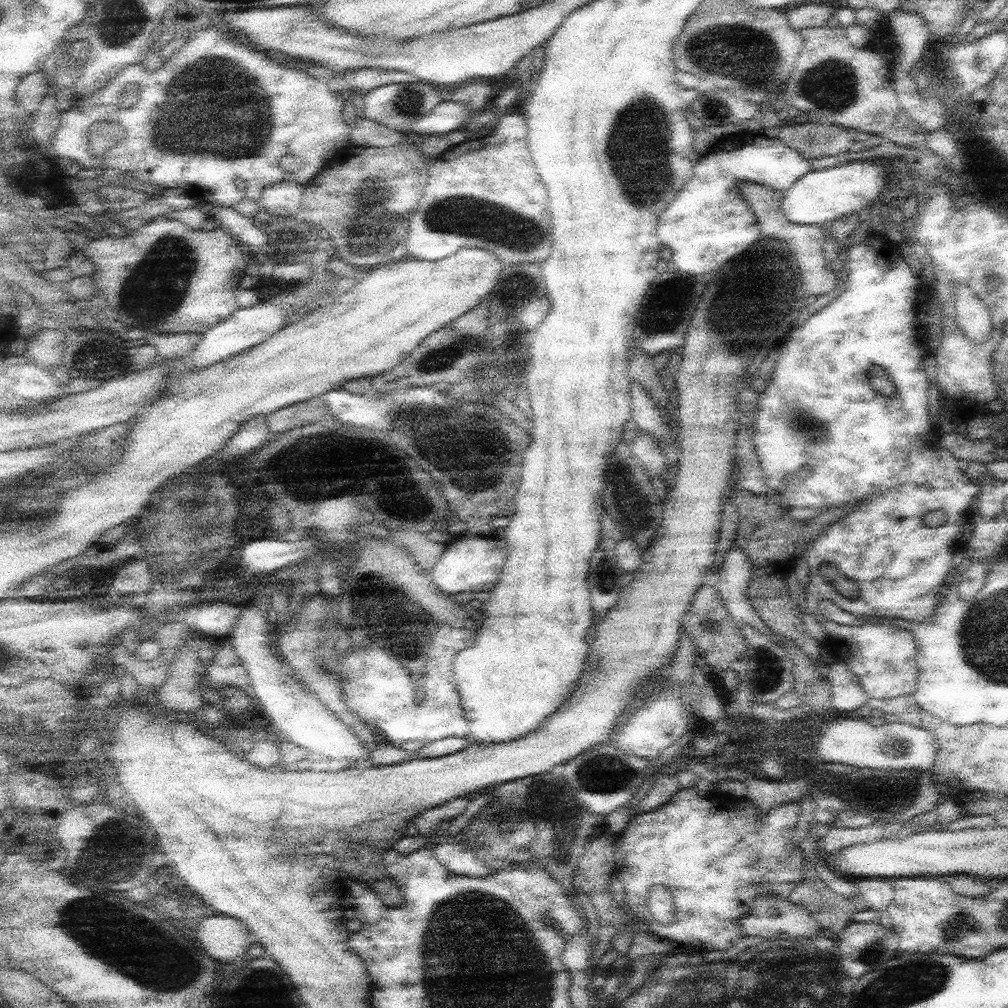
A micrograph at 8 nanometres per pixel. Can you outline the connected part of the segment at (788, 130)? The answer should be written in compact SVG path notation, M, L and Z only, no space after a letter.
M811 120L782 126L778 137L812 162L821 161L824 156L848 152L856 140L851 128Z

